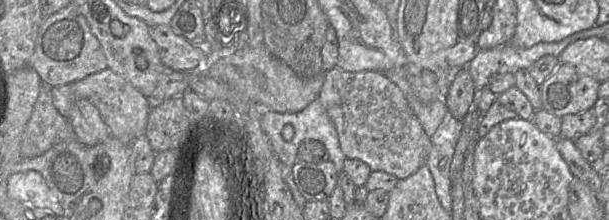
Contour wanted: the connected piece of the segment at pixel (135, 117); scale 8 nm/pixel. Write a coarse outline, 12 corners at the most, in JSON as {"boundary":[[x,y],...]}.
{"boundary":[[110,69],[51,88],[70,118],[75,101],[100,112],[125,145],[145,135],[150,100]]}

